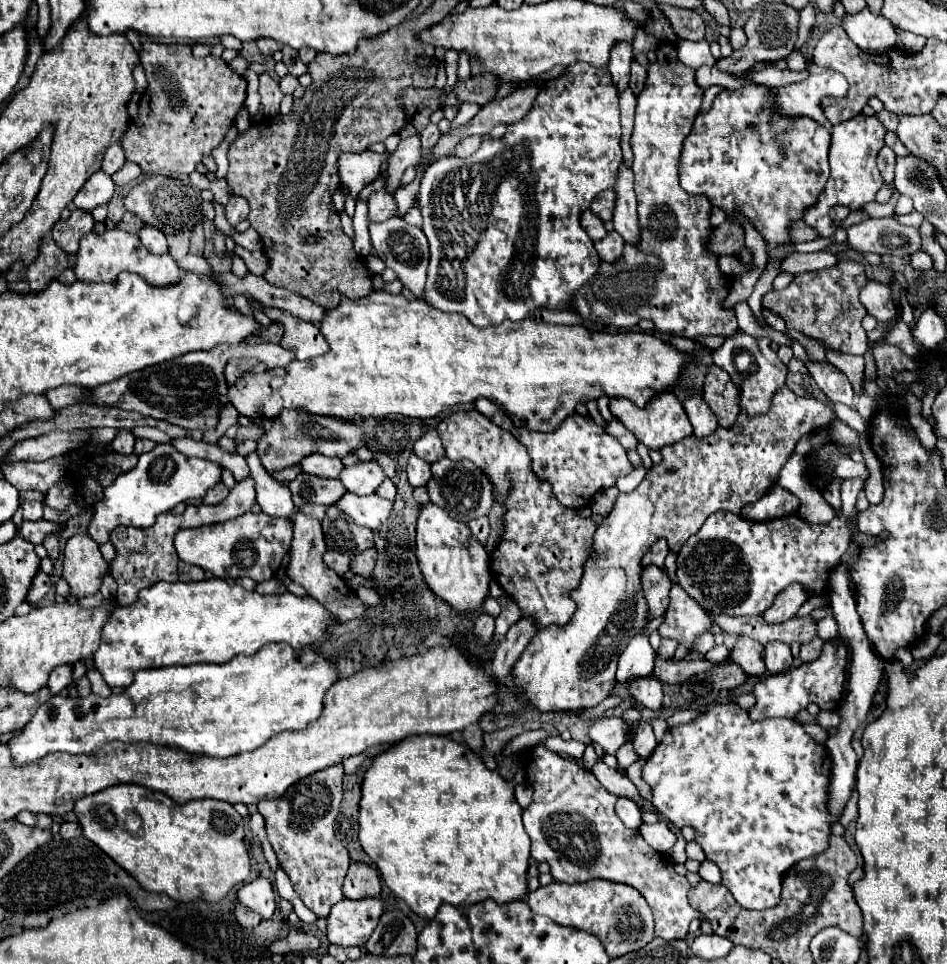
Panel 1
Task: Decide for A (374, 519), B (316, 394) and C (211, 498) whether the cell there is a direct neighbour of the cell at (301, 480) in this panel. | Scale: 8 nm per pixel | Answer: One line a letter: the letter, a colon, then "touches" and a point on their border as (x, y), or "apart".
A: touches (341, 496)
B: apart
C: apart

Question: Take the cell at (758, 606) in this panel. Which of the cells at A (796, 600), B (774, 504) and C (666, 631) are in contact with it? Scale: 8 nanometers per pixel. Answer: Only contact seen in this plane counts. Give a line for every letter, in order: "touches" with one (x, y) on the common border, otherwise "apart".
A: touches (780, 593)
B: touches (765, 520)
C: touches (693, 599)

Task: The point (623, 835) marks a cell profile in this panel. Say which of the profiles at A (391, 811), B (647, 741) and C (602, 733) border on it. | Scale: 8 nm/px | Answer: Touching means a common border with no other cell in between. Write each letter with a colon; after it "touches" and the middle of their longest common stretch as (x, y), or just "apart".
A: touches (526, 832)
B: apart
C: apart

